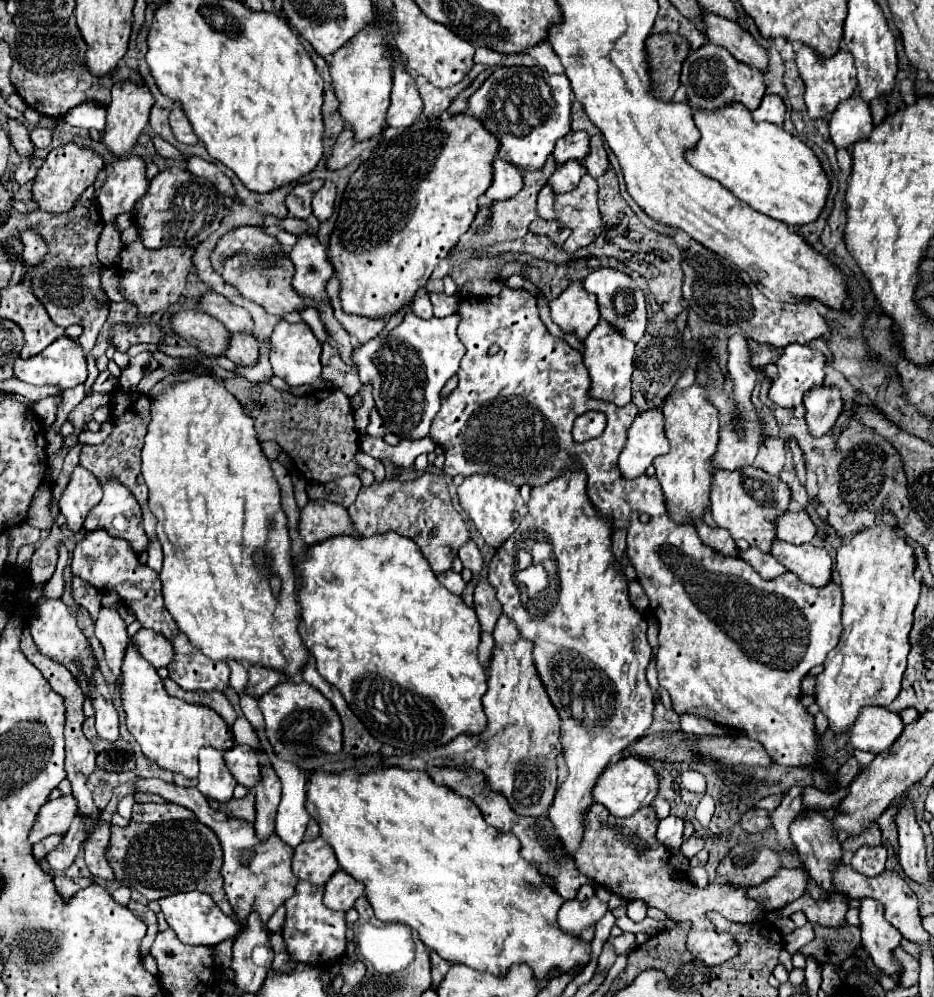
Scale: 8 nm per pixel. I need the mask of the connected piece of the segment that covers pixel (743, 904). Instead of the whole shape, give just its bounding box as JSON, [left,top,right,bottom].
[573,804,761,966]

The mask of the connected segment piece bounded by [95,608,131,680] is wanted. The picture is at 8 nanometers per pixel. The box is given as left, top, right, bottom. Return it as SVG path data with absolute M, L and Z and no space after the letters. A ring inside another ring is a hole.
M101 608L99 620L95 622L95 636L105 648L105 660L111 668L111 672L121 680L121 666L123 666L123 656L129 646L129 634L127 634L127 624L123 618L117 614L113 608Z

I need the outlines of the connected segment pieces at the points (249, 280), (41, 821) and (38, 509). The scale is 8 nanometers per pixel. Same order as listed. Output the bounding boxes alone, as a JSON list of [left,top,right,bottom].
[[211,226,307,314],[29,796,77,842],[27,482,53,532]]

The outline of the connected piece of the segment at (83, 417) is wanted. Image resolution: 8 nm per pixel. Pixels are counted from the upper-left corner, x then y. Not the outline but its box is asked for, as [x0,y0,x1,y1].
[67,394,109,426]

